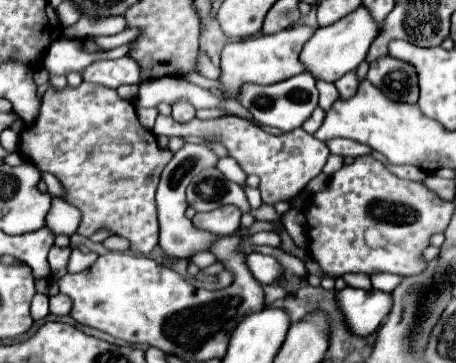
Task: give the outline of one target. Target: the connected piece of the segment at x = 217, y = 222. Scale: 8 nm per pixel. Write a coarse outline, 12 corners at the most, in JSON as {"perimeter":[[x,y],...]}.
{"perimeter":[[239,208],[195,214],[193,226],[213,236],[239,230]]}

